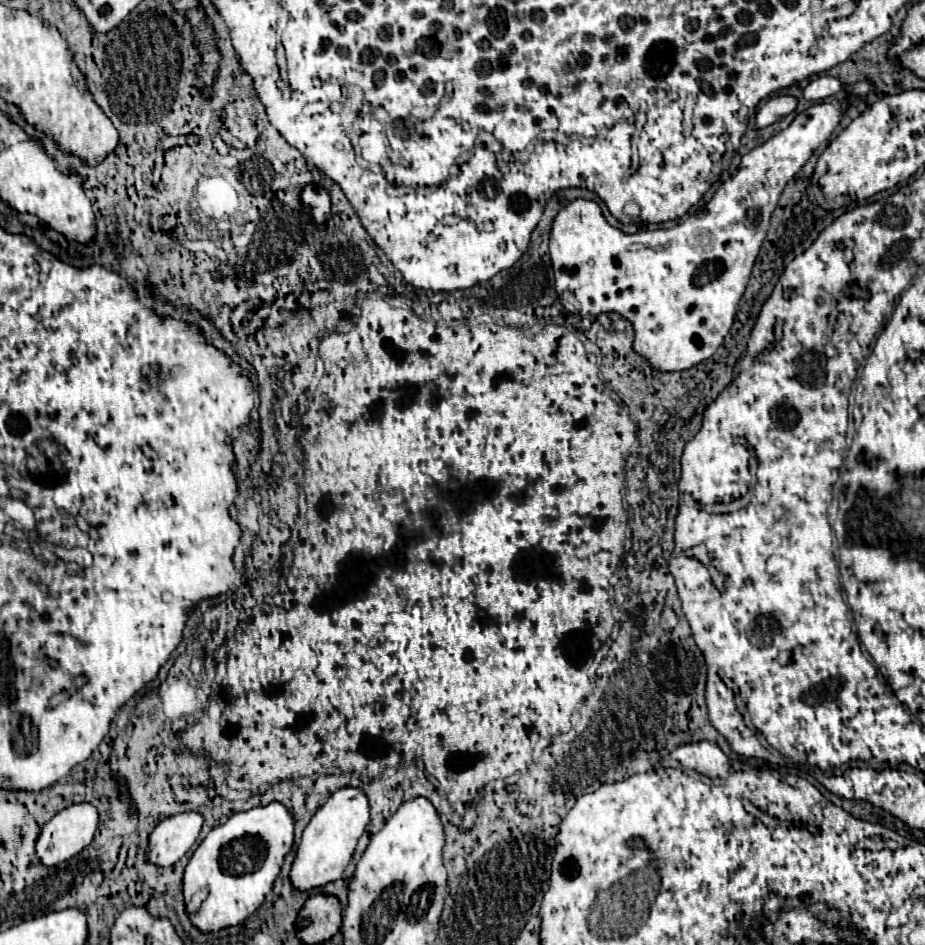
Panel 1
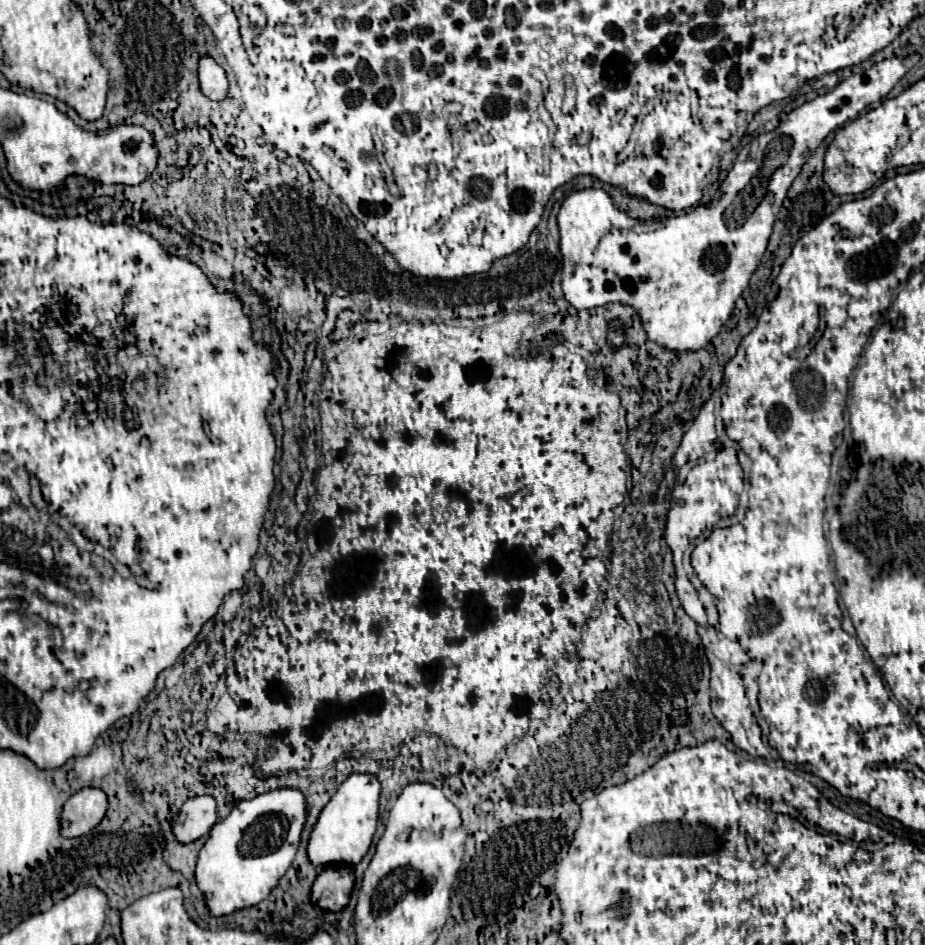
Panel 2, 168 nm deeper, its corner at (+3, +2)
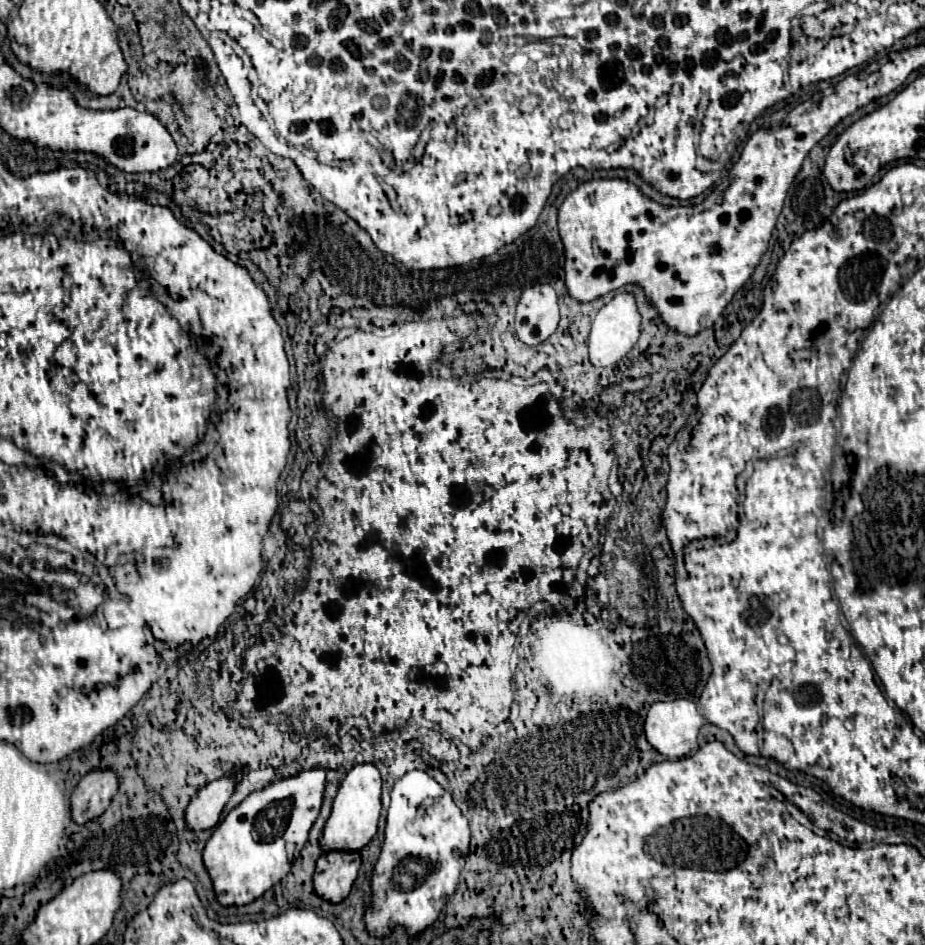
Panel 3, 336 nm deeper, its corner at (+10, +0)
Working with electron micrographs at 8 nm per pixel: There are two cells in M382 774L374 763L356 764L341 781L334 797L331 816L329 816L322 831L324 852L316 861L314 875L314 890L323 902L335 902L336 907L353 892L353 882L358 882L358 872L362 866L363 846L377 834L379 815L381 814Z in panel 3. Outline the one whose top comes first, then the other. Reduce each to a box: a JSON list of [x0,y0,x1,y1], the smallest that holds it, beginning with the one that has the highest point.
[[322,763,382,852],[314,851,362,907]]

